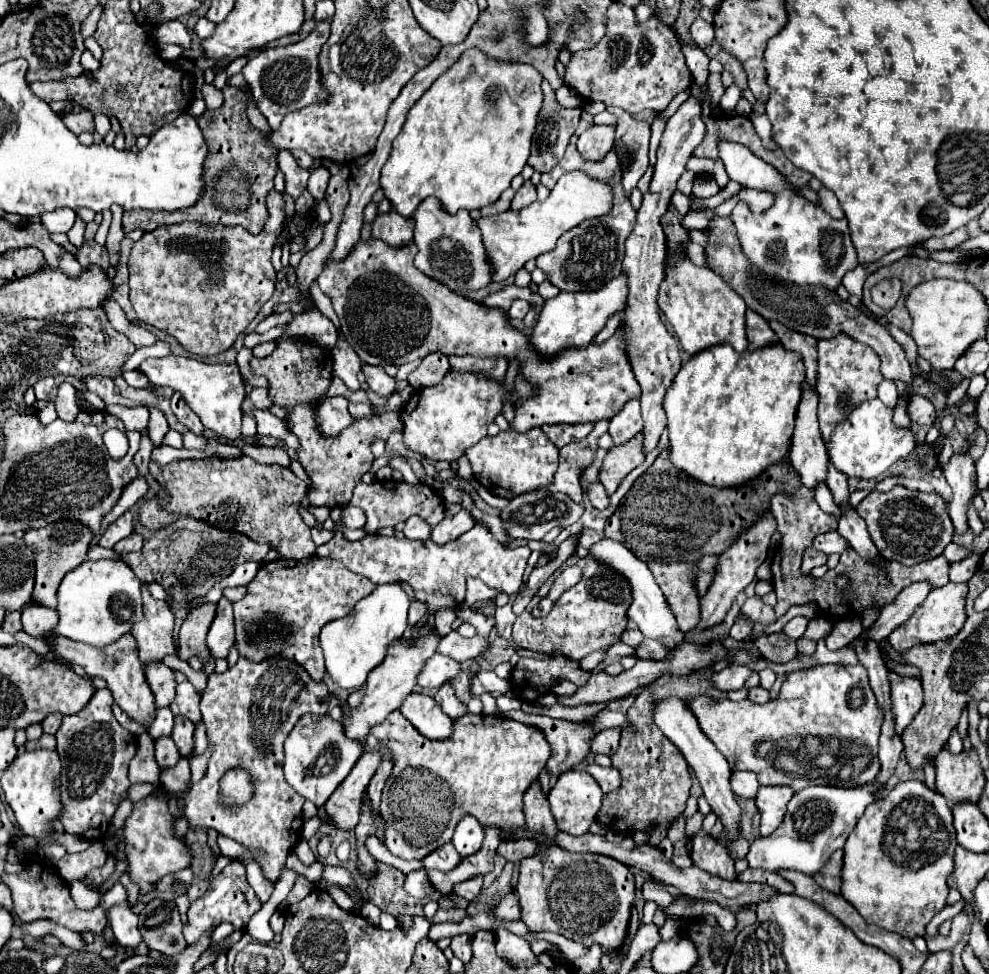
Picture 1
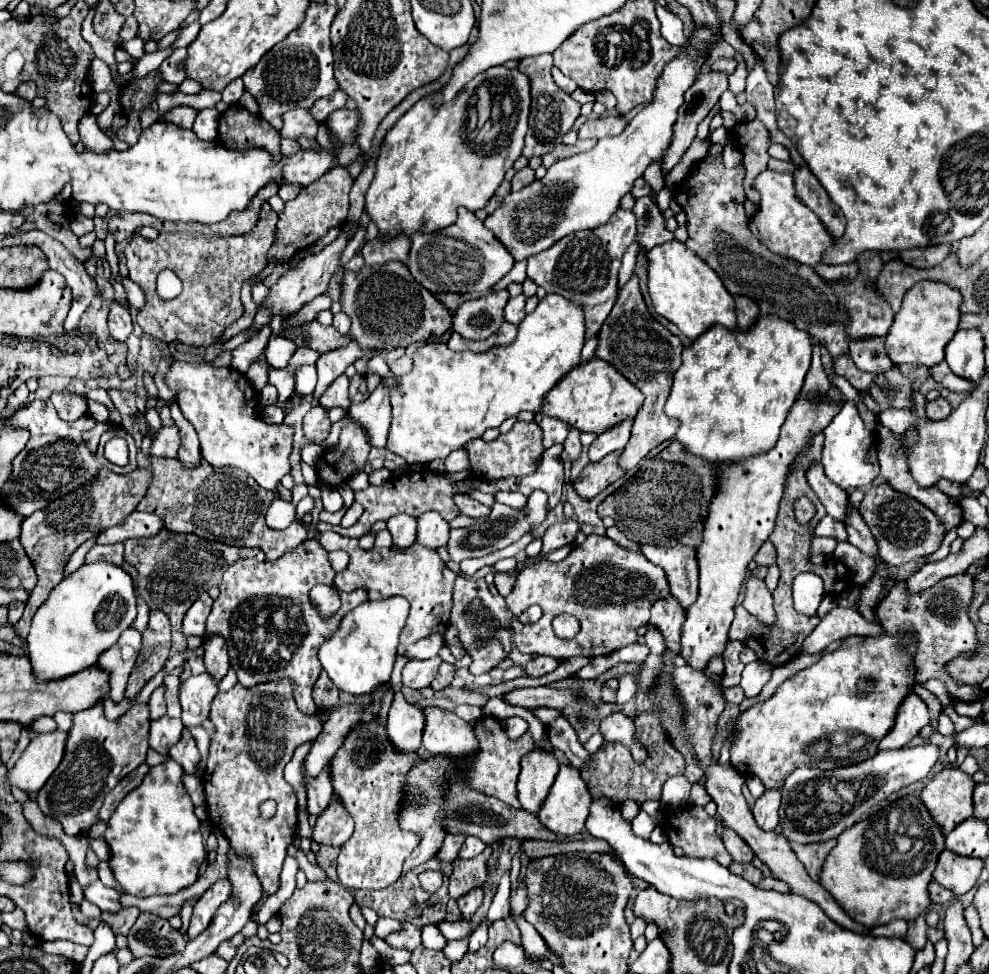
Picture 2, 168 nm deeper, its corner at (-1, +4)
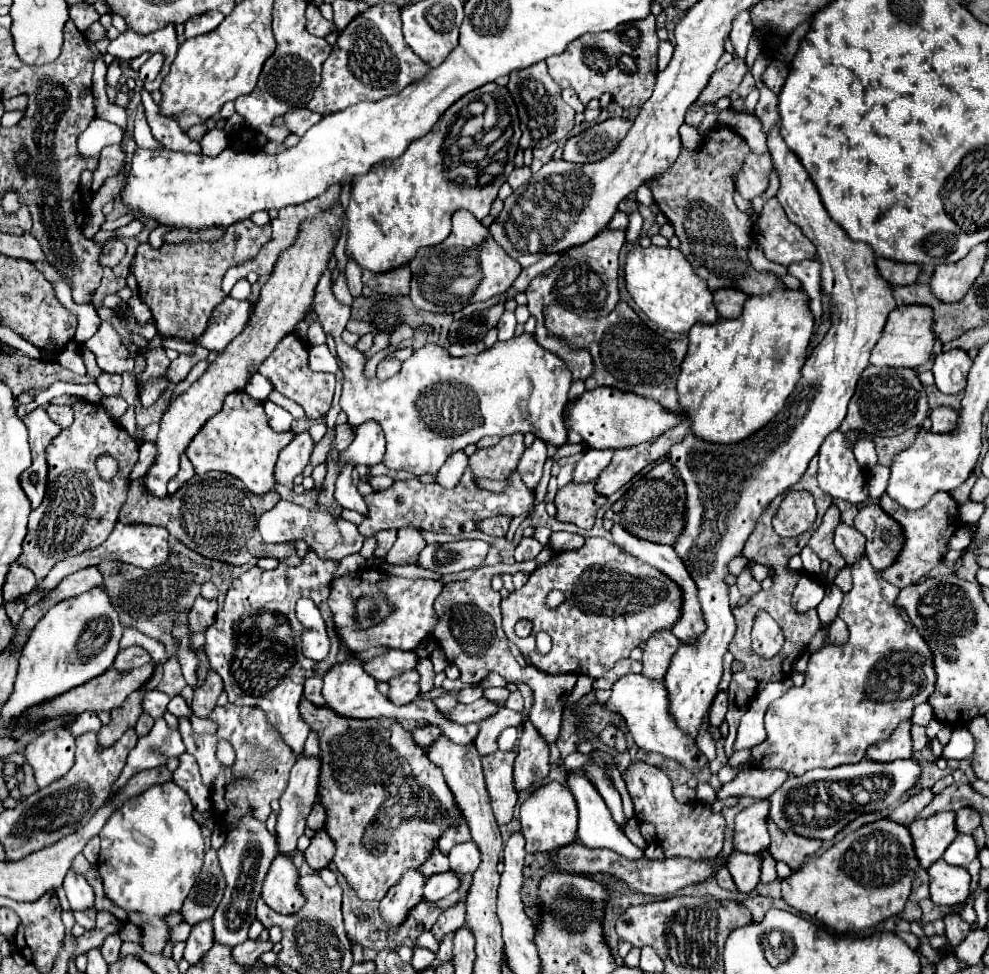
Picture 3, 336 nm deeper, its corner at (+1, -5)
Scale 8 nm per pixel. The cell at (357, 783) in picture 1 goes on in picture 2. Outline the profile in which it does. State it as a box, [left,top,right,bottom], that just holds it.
[314,798,352,846]

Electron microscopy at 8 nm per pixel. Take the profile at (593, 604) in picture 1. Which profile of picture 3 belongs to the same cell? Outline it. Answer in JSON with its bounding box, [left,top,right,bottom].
[502,537,682,679]

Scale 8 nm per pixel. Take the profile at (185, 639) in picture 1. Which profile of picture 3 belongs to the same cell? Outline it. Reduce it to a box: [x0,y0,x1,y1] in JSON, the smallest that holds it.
[190,595,218,631]

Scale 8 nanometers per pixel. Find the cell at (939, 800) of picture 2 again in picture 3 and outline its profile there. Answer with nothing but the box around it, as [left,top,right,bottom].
[908,811,958,869]

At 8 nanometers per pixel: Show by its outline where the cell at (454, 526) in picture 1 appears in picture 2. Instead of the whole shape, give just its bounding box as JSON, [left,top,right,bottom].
[416,512,450,548]

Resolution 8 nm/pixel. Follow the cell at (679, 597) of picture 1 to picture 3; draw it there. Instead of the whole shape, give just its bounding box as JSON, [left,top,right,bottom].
[642,631,678,681]

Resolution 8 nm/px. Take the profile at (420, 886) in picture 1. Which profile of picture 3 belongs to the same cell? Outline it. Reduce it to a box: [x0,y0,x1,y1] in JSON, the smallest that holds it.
[424,871,460,901]

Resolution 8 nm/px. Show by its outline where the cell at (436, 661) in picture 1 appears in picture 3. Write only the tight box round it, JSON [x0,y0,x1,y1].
[388,671,420,705]

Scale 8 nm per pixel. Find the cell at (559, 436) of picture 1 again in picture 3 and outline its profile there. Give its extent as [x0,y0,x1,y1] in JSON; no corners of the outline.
[518,439,546,491]

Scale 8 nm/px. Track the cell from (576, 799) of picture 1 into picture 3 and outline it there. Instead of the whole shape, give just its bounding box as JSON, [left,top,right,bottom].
[520,783,578,853]

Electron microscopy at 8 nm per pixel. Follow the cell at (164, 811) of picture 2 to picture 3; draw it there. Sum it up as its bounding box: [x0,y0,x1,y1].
[98,781,204,955]

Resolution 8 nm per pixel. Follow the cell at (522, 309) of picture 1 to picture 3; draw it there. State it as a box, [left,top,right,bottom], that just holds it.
[498,311,516,341]

